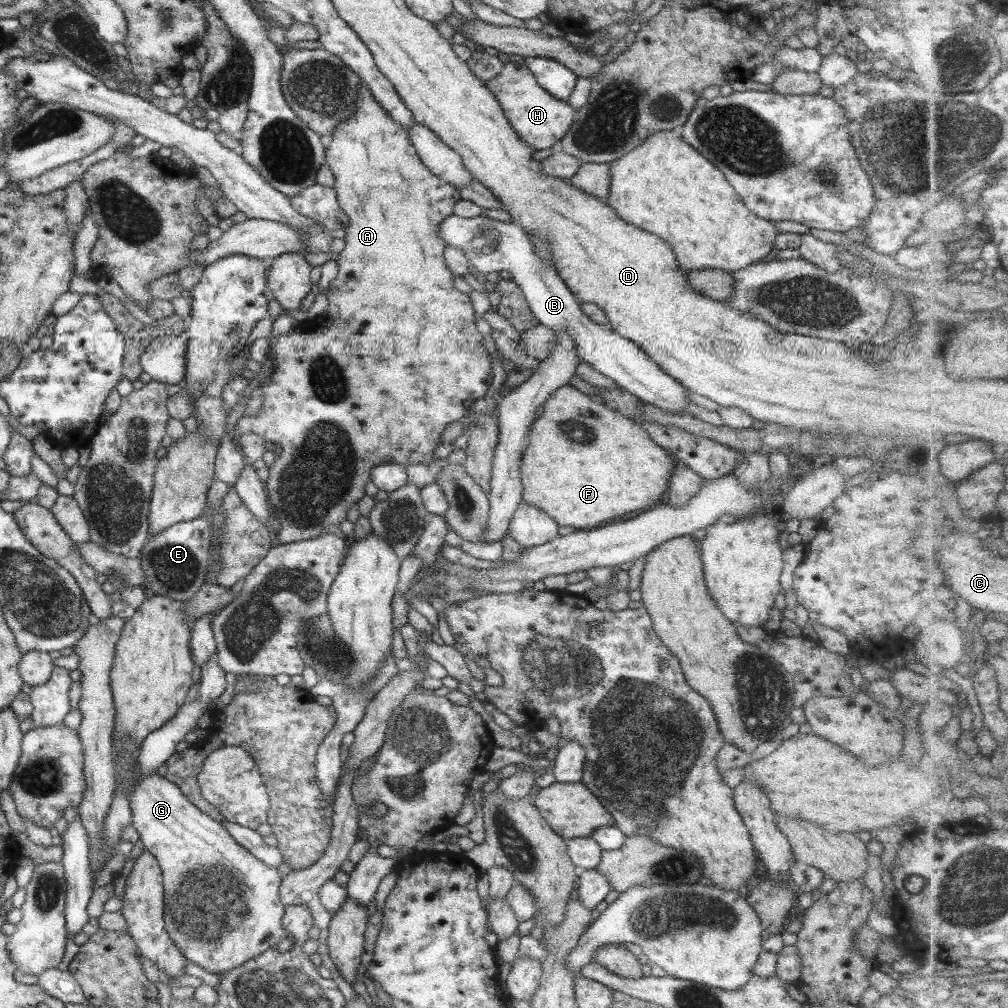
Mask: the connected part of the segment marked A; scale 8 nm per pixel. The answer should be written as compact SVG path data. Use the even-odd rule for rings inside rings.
M360 84L358 96L355 96L354 114L350 114L350 118L340 122L330 135L331 144L326 148L325 164L331 168L334 181L336 181L334 188L337 202L349 219L349 224L345 229L346 247L334 258L339 267L338 277L331 282L328 290L324 291L329 303L322 315L306 320L304 324L298 325L289 333L270 333L267 358L276 364L274 371L262 381L262 402L260 402L258 412L254 416L240 417L235 426L237 438L252 432L282 447L281 455L269 467L269 479L265 484L269 502L280 522L280 531L276 536L276 544L280 545L318 538L318 535L326 532L328 526L340 524L346 519L346 512L361 498L367 496L365 487L370 480L370 470L379 463L399 462L402 466L408 466L408 464L434 462L436 459L434 452L440 446L438 442L444 428L450 422L460 420L475 405L482 404L484 395L490 390L493 377L491 356L486 349L485 336L478 332L472 301L468 294L463 294L454 287L455 276L447 268L443 256L447 245L439 236L440 224L454 215L454 207L461 200L458 189L432 174L432 171L418 157L406 130L394 118L390 118L390 114L376 102L364 84ZM370 414L374 416L378 414L378 420L420 420L422 424L418 422L416 424L414 422L372 422Z

